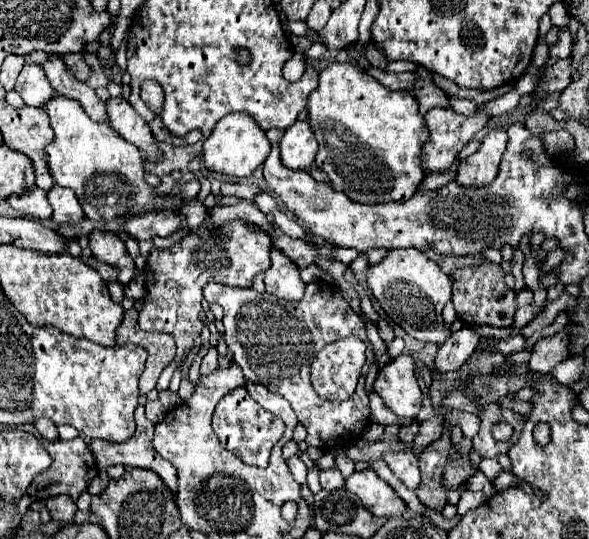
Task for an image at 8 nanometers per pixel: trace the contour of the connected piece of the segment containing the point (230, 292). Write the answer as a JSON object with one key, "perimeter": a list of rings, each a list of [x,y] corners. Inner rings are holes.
{"perimeter":[[[310,282],[306,286],[304,298],[298,302],[260,294],[254,288],[232,288],[226,284],[206,284],[204,298],[214,300],[224,308],[224,338],[228,350],[232,352],[234,364],[242,368],[248,380],[268,386],[268,390],[284,396],[290,402],[298,416],[298,422],[302,422],[308,430],[306,444],[316,446],[324,452],[336,446],[348,446],[350,440],[364,434],[364,430],[370,426],[370,400],[362,390],[362,382],[374,360],[374,352],[360,316],[350,308],[336,284]],[[346,336],[356,336],[366,344],[366,363],[354,396],[338,404],[318,398],[318,394],[312,390],[310,364],[326,344]]]}

